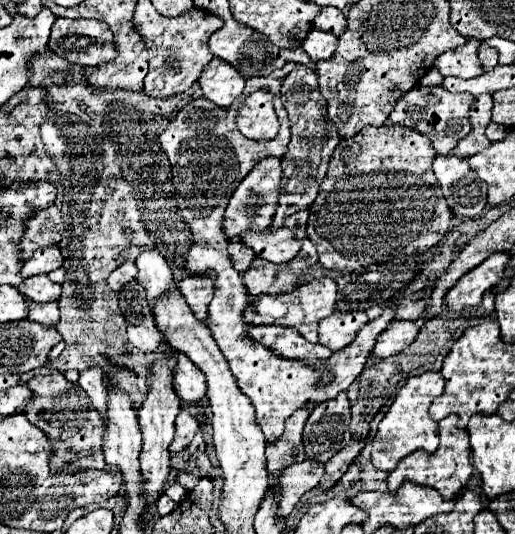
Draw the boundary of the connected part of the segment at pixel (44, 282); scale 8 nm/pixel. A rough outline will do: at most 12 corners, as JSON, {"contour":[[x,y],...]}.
{"contour":[[47,275],[23,279],[17,289],[37,303],[59,299],[61,285]]}

